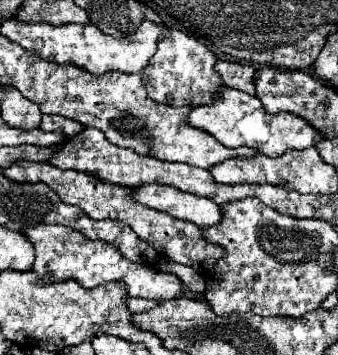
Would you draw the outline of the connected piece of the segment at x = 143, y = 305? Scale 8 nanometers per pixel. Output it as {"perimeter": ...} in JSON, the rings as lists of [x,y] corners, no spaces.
{"perimeter":[[[128,299],[126,307],[130,307],[132,313],[140,313],[146,309],[152,309],[156,305],[156,301],[146,301],[146,299]]]}

